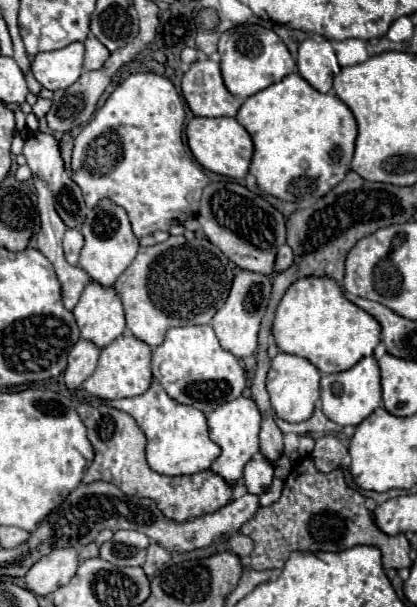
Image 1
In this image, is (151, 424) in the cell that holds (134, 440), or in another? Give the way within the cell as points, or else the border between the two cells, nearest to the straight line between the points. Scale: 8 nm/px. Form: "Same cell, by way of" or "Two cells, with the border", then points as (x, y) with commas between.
Two cells, with the border (106, 403), (118, 410), (127, 412), (136, 420), (142, 432), (146, 435), (145, 455), (148, 466), (154, 472), (158, 472), (158, 474), (177, 476)

